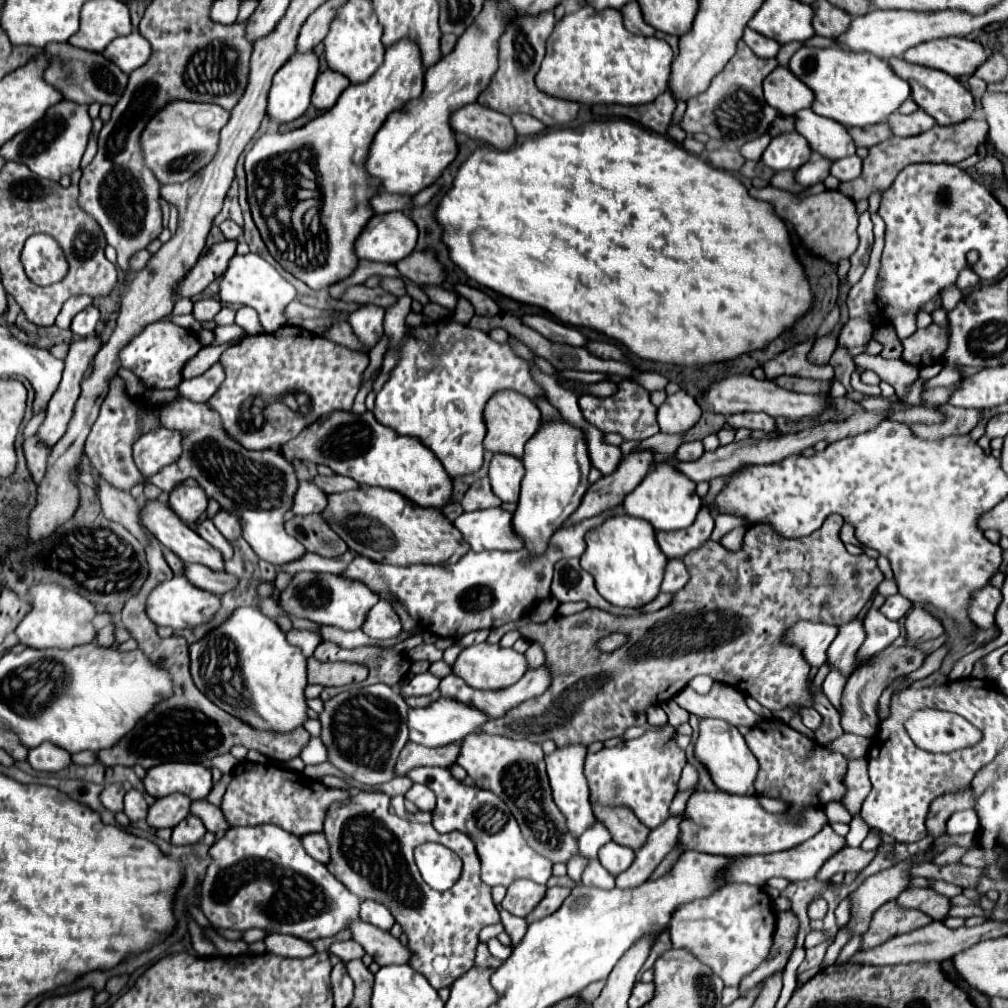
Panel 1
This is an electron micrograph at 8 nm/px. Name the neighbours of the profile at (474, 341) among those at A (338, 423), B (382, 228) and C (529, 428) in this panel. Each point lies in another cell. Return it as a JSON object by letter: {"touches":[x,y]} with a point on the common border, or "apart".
{"A":{"touches":[415,438]},"B":"apart","C":{"touches":[490,398]}}

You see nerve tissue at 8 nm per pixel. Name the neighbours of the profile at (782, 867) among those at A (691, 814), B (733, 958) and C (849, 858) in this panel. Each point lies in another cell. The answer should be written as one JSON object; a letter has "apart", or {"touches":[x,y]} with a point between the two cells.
{"A":{"touches":[780,850]},"B":{"touches":[746,883]},"C":{"touches":[829,858]}}

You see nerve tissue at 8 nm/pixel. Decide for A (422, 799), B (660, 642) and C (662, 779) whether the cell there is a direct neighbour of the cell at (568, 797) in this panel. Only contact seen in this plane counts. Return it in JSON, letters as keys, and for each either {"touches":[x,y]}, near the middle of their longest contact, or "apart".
{"A":"apart","B":{"touches":[573,743]},"C":{"touches":[586,780]}}

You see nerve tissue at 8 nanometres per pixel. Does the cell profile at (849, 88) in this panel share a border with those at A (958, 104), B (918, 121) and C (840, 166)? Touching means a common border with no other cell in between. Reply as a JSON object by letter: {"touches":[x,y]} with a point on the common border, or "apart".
{"A":{"touches":[899,76]},"B":{"touches":[889,114]},"C":"apart"}

